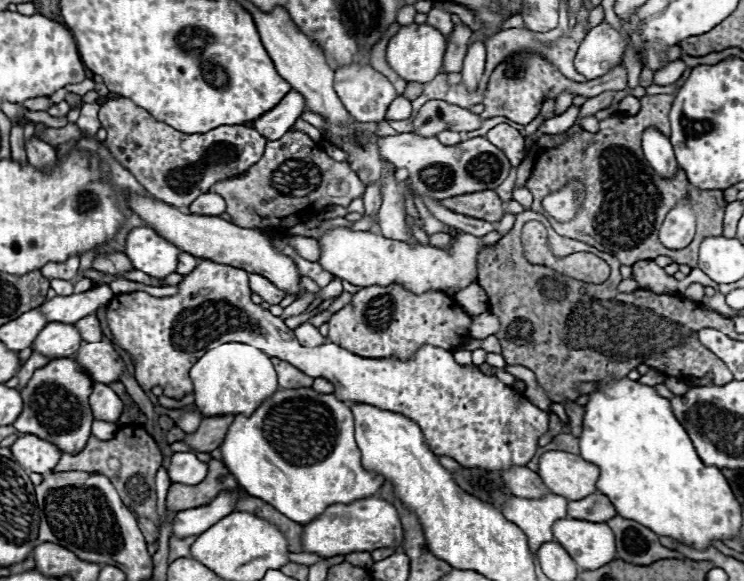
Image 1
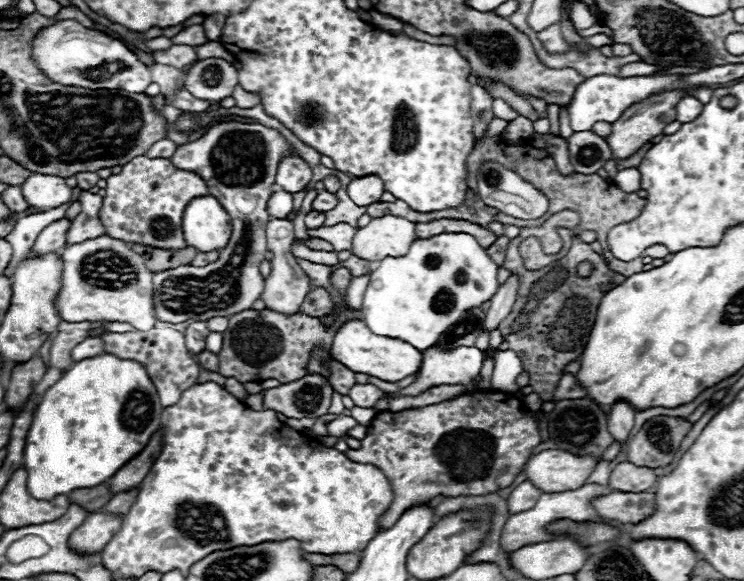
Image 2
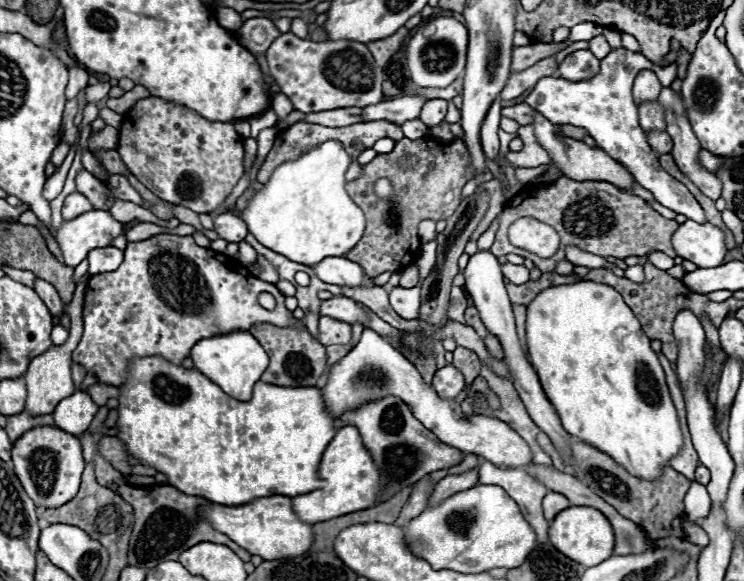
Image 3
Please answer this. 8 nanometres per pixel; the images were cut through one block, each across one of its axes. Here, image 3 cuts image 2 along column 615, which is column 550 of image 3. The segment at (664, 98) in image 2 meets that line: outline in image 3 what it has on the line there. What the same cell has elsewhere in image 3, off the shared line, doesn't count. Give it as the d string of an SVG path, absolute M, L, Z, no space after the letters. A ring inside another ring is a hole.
M536 114L534 130L536 130L538 142L548 150L552 162L564 172L564 176L568 176L572 180L578 180L578 182L584 182L584 180L602 180L602 182L610 182L610 184L614 184L614 186L618 186L622 190L628 190L634 184L632 174L622 164L618 164L616 160L612 160L602 148L584 148L584 144L580 144L580 140L572 140L568 136L560 136L556 132L558 124L554 126L552 122L544 120L544 116L540 116L540 114Z

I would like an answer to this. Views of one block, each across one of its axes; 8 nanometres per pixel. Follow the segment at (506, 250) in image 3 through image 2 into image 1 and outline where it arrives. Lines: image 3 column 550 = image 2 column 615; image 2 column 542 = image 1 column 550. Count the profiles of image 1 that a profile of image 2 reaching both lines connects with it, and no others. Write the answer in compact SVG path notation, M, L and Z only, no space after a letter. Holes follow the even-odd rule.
M654 94L640 98L642 108L636 116L612 116L600 122L600 130L590 134L576 126L570 128L570 138L558 146L556 150L546 150L534 164L534 170L526 182L526 188L534 196L532 210L548 216L542 208L542 198L558 192L570 180L578 180L586 188L586 196L582 200L580 212L564 222L550 220L554 230L560 236L574 238L586 242L602 252L616 256L622 264L632 266L638 260L654 260L656 256L670 256L676 264L688 264L690 268L698 266L698 246L706 236L720 236L726 200L720 190L706 190L696 192L694 208L697 211L697 228L692 244L688 248L670 250L664 248L658 240L660 224L664 222L666 214L674 208L674 204L688 196L690 182L678 170L672 180L658 178L658 172L646 162L640 146L642 130L648 126L656 126L658 130L670 130L668 112L672 106L674 94Z

